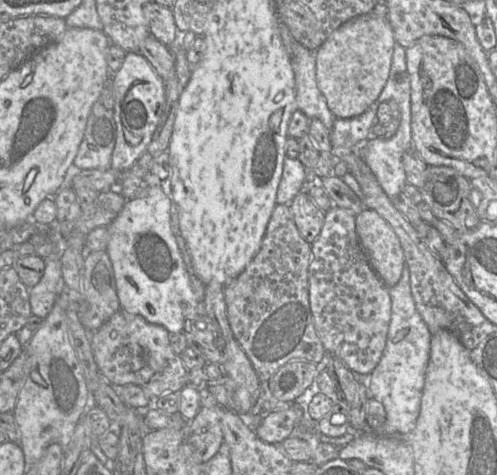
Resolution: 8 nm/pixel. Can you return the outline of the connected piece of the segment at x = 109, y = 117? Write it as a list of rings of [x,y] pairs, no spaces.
[[[97,100],[88,116],[84,136],[79,145],[73,165],[78,169],[108,169],[111,164],[111,156],[116,140],[116,125],[113,118],[113,111],[107,110],[100,100]]]

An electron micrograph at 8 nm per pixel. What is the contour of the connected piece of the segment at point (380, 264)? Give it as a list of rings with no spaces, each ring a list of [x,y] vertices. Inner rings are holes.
[[[364,207],[355,216],[356,233],[366,258],[387,287],[396,285],[404,267],[400,241],[388,222]]]

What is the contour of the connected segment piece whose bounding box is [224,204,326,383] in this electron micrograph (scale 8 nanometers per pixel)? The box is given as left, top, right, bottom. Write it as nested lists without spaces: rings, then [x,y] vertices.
[[[276,204],[261,244],[251,263],[224,287],[227,318],[233,336],[249,359],[260,383],[268,383],[278,369],[293,360],[319,364],[326,351],[319,339],[310,309],[308,268],[311,261],[311,244],[300,235],[290,206]]]

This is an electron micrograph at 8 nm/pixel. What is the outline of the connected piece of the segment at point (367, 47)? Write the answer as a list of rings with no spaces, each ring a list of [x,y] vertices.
[[[366,14],[340,25],[316,50],[317,85],[336,118],[358,116],[378,98],[389,76],[394,44],[388,18]]]

